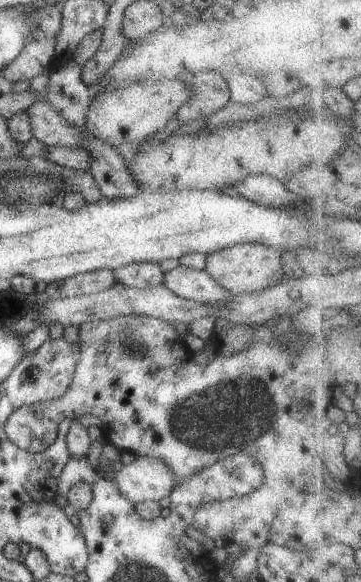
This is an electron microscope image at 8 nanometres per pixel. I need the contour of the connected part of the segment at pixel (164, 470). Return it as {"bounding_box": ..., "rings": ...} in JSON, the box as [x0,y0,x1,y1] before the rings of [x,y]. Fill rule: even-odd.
{"bounding_box":[108,456,177,504],"rings":[[[137,456],[126,465],[119,464],[108,478],[120,495],[132,504],[171,497],[171,491],[177,485],[172,471],[160,459],[146,456]]]}

